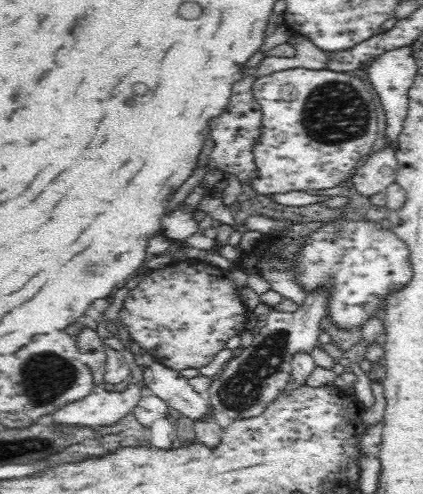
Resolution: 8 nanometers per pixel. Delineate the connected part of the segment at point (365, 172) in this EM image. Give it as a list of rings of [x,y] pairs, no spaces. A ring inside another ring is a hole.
[[[396,143],[362,159],[362,164],[359,164],[351,175],[351,181],[360,195],[372,197],[376,193],[384,192],[388,185],[396,183],[394,151]]]

